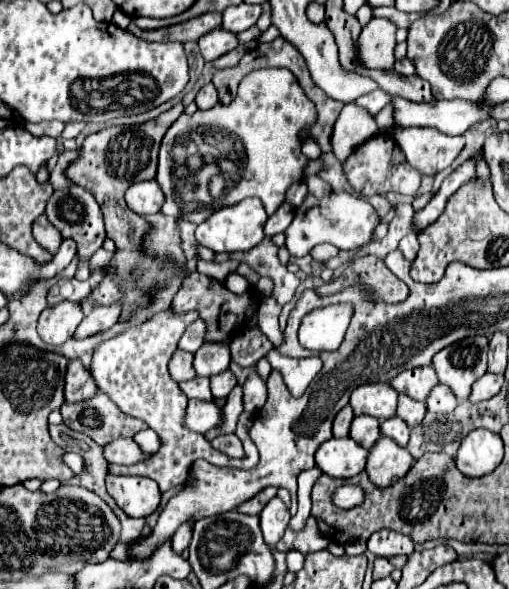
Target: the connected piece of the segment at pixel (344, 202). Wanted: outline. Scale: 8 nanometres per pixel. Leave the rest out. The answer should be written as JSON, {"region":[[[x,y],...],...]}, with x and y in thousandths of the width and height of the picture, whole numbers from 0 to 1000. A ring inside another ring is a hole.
{"region":[[[652,328],[644,338],[621,338],[605,331],[597,345],[582,355],[574,382],[562,389],[562,423],[574,436],[597,436],[613,426],[613,419],[629,413],[652,413],[672,426],[699,426],[731,409],[739,385],[739,355],[707,334],[684,328]]]}

